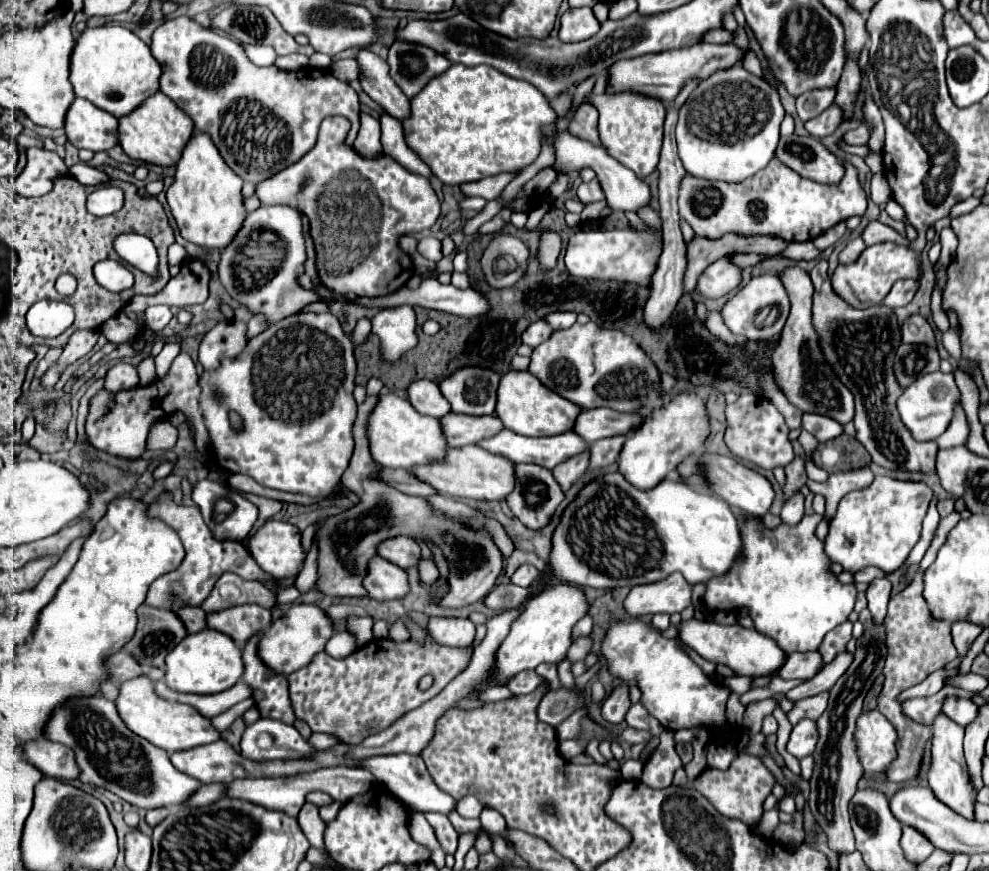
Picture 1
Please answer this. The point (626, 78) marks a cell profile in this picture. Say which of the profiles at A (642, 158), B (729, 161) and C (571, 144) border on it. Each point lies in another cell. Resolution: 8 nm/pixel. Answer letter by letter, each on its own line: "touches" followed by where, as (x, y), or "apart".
A: touches (641, 94)
B: touches (720, 70)
C: apart

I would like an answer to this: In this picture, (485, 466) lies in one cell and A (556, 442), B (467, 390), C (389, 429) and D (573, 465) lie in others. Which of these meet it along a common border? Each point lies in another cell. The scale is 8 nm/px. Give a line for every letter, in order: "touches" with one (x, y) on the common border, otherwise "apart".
A: touches (496, 453)
B: apart
C: touches (433, 461)
D: apart

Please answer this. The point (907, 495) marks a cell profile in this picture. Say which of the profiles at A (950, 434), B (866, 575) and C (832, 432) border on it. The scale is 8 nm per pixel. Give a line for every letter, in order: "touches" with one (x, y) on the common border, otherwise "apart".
A: apart
B: touches (872, 565)
C: apart

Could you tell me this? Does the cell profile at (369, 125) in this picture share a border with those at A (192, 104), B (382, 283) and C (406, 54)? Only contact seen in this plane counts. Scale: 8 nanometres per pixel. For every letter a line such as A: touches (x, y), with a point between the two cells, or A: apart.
A: touches (359, 122)
B: touches (364, 155)
C: apart

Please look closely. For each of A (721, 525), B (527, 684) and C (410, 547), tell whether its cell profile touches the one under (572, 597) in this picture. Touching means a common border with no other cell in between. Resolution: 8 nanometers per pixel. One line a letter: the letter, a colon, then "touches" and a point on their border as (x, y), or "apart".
A: touches (568, 583)
B: touches (519, 672)
C: apart

